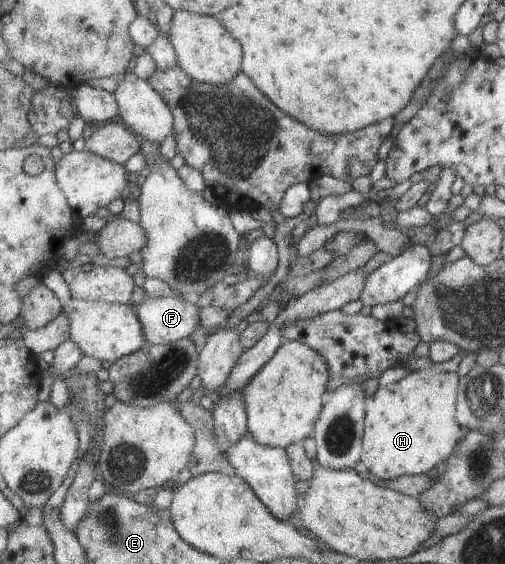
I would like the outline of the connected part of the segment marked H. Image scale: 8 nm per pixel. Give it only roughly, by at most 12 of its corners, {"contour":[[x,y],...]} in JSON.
{"contour":[[439,364],[368,399],[365,455],[390,482],[446,464],[469,427]]}

